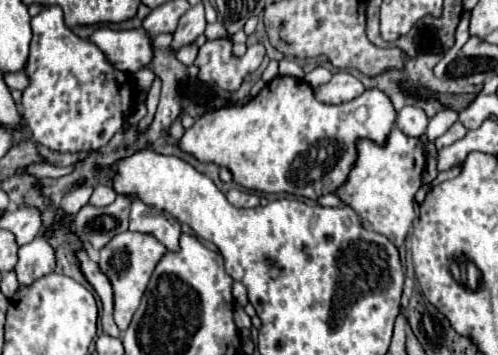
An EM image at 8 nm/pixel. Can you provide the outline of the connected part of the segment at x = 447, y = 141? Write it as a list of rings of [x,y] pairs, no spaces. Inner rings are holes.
[[[454,124],[444,136],[440,136],[438,140],[436,140],[436,148],[444,148],[444,146],[450,146],[452,142],[456,142],[456,140],[460,140],[462,136],[466,136],[466,128],[462,126],[462,124]]]

